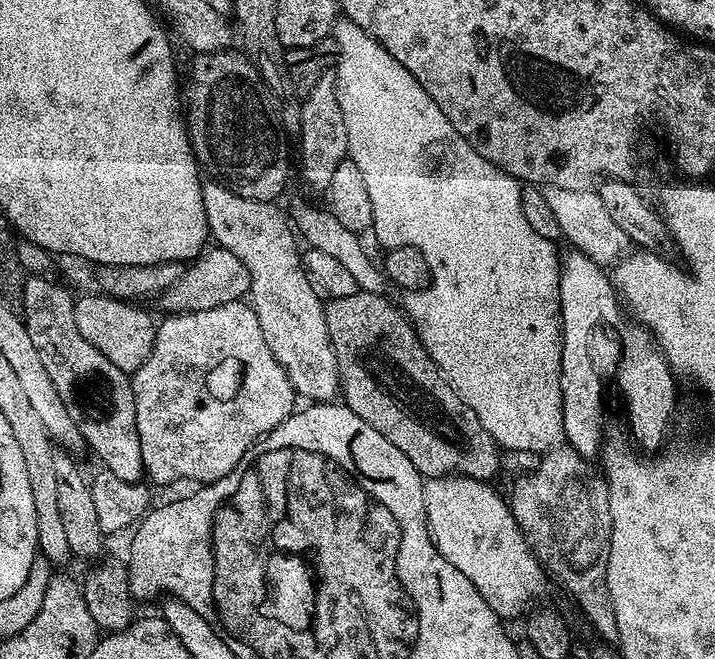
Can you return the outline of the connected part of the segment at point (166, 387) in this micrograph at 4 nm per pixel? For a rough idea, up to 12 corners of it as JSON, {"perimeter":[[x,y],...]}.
{"perimeter":[[251,303],[163,318],[130,376],[153,485],[292,415]]}

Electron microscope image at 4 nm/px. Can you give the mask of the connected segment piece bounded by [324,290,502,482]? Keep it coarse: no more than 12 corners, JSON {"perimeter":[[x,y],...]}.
{"perimeter":[[376,290],[324,306],[339,395],[421,476],[502,452]]}

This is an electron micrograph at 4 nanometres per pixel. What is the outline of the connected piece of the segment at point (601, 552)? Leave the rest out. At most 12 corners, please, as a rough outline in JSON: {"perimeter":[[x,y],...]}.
{"perimeter":[[557,446],[510,503],[545,572],[617,639],[607,483]]}

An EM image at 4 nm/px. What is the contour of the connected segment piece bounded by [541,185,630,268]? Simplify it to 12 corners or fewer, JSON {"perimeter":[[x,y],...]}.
{"perimeter":[[545,185],[561,235],[606,268],[629,253],[597,191]]}

